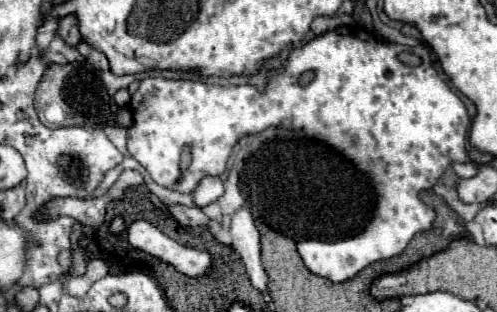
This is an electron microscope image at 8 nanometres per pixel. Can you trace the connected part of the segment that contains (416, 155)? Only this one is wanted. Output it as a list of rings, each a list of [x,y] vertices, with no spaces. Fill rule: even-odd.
[[[341,26],[313,38],[301,48],[295,48],[285,68],[271,72],[265,92],[257,92],[253,86],[219,86],[205,84],[201,80],[145,78],[129,104],[135,124],[127,134],[127,150],[157,184],[179,192],[193,192],[205,176],[221,176],[225,172],[231,150],[241,136],[263,132],[269,126],[305,130],[309,138],[317,138],[333,146],[373,178],[375,190],[379,194],[377,210],[371,224],[359,236],[337,242],[303,240],[297,244],[297,252],[309,272],[331,282],[347,282],[365,266],[401,254],[417,232],[429,230],[435,220],[435,212],[421,202],[419,192],[423,188],[433,188],[439,176],[453,162],[467,162],[465,136],[469,128],[469,114],[465,104],[435,72],[429,58],[429,48],[423,52],[423,62],[415,68],[397,60],[397,54],[403,50],[409,50],[409,46],[377,42],[361,28]],[[303,72],[315,74],[309,86],[299,86],[299,76]],[[185,144],[193,148],[193,162],[187,172],[181,174],[179,160],[181,148]]]

